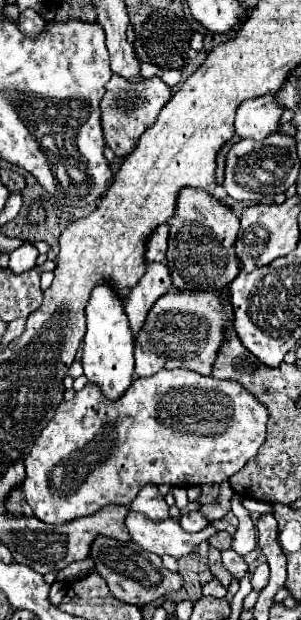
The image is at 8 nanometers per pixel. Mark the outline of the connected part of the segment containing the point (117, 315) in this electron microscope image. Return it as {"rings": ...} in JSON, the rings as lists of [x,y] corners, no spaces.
{"rings":[[[99,283],[87,303],[87,333],[83,339],[83,369],[85,377],[95,383],[109,401],[117,401],[129,385],[133,383],[133,335],[129,335],[129,323],[125,317],[123,301],[109,289],[109,285]]]}

